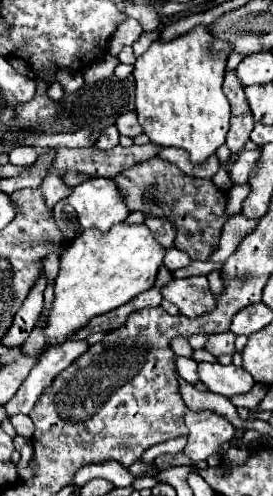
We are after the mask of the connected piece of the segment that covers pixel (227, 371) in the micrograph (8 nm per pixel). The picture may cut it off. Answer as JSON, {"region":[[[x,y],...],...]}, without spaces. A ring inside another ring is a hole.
{"region":[[[200,363],[198,365],[200,381],[212,391],[224,397],[244,395],[254,387],[254,379],[248,371],[236,365],[220,365],[220,363]]]}

